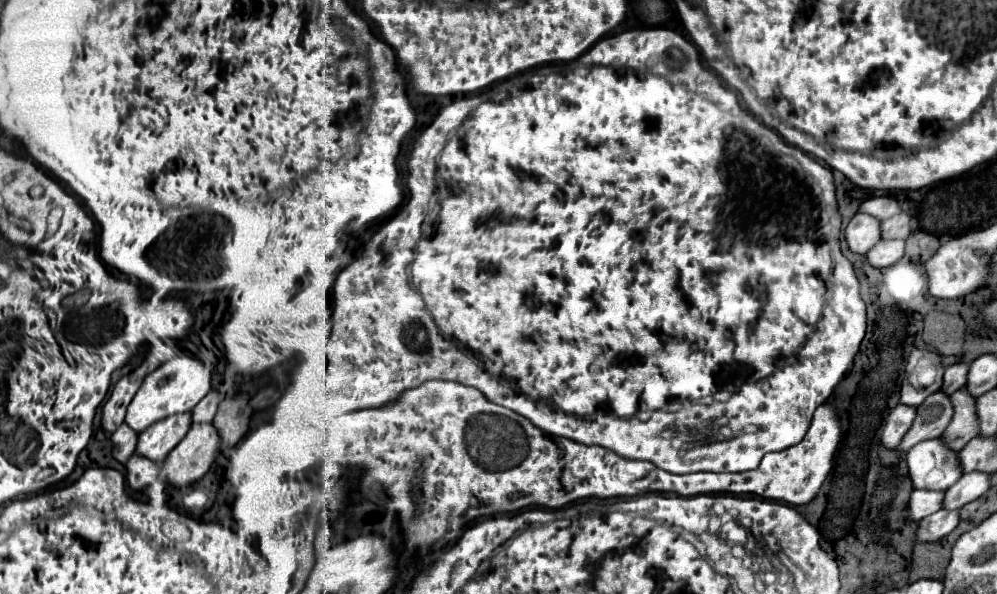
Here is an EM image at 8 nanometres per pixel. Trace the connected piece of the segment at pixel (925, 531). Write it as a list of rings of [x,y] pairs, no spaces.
[[[938,510],[936,514],[930,514],[928,518],[920,520],[918,528],[918,540],[922,542],[934,542],[950,534],[960,522],[960,510]]]

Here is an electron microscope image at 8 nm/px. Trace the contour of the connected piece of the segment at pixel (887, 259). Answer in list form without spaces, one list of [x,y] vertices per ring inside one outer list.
[[[882,240],[866,256],[872,266],[878,266],[878,268],[892,266],[904,256],[904,248],[906,248],[904,240]]]

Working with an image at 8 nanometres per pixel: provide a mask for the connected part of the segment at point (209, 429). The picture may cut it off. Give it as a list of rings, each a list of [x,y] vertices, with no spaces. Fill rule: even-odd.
[[[210,422],[192,426],[184,442],[180,442],[180,446],[176,446],[164,460],[164,478],[178,488],[200,480],[214,464],[220,448],[222,438],[216,426],[212,426]]]

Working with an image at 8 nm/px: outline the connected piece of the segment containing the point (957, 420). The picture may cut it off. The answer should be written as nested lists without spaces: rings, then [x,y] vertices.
[[[960,388],[950,396],[950,400],[954,404],[954,418],[942,436],[952,450],[962,450],[962,446],[976,436],[976,398]]]

